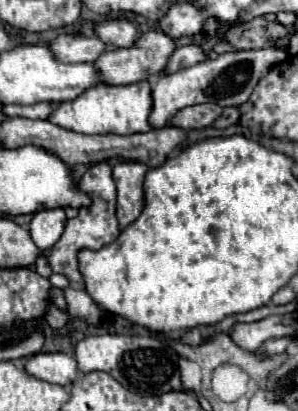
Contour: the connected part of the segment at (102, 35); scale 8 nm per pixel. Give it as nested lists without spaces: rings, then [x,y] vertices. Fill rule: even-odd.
[[[115,19],[115,21],[105,21],[95,27],[99,39],[111,47],[133,47],[139,39],[139,31],[131,21],[125,19]]]

